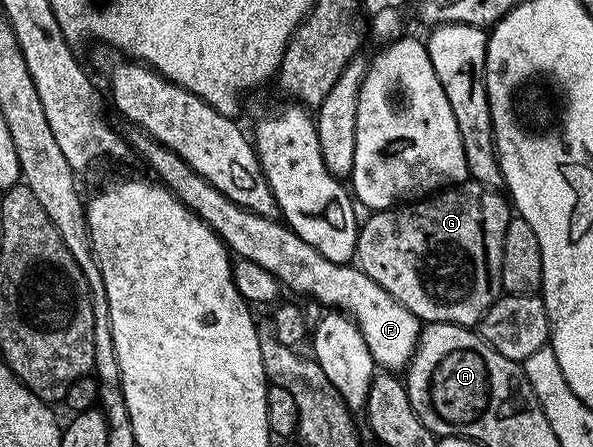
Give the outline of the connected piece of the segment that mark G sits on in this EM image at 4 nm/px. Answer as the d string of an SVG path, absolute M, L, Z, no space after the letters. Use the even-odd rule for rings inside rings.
M467 179L425 199L402 203L392 209L380 209L369 216L367 221L365 218L361 222L358 231L357 268L392 295L392 299L408 307L419 322L477 326L488 307L492 307L502 293L504 231L512 216L507 198L498 189L487 189L480 182Z

